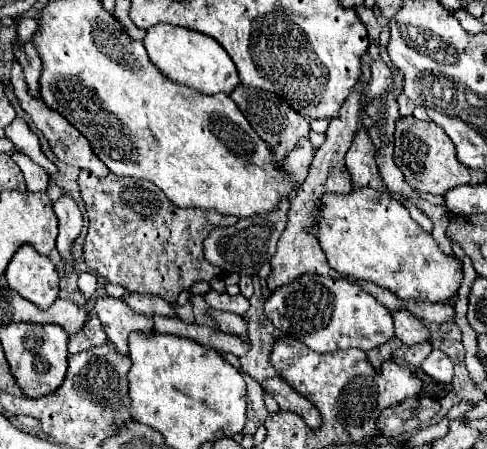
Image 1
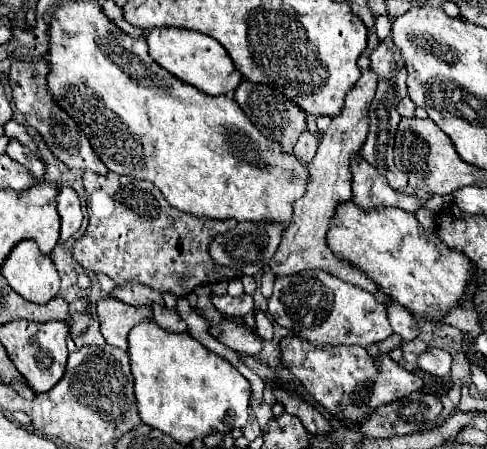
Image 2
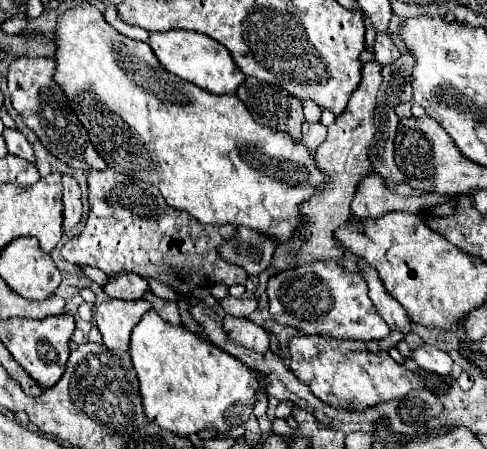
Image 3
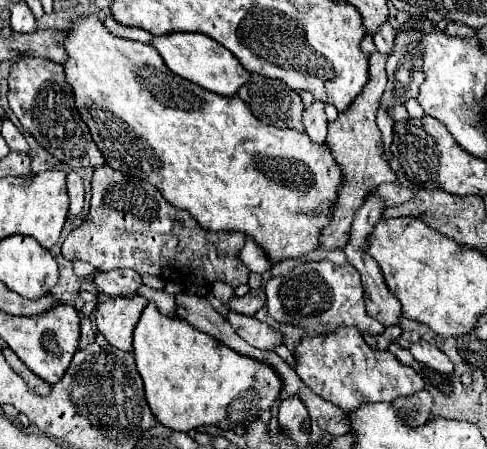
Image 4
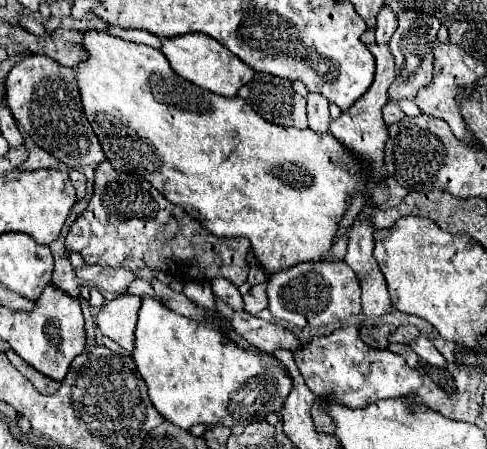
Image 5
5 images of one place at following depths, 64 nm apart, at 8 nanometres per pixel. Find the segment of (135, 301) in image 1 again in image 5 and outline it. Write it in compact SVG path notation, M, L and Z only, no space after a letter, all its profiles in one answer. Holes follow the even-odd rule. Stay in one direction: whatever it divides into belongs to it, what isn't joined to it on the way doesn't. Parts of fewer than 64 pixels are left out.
M86 264L78 270L74 270L76 276L84 282L90 282L94 286L100 286L100 290L104 292L112 292L112 294L124 294L128 284L136 278L134 272L130 270L114 270L114 268L100 268L98 264Z

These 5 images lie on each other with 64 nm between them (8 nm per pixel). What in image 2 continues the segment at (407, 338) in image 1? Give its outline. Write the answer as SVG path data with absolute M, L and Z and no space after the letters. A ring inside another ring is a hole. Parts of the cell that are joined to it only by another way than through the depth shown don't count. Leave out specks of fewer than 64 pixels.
M388 300L384 306L386 306L386 312L388 312L388 320L390 320L392 330L396 334L400 334L404 342L418 336L418 324L416 324L414 316L404 306L396 304L394 300Z

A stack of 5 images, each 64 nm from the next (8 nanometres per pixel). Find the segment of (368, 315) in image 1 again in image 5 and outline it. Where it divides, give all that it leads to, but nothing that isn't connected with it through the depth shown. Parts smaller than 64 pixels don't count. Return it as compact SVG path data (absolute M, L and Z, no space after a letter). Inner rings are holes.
M308 262L278 272L268 280L268 300L268 310L276 320L286 320L296 326L322 326L362 310L360 284L346 262Z

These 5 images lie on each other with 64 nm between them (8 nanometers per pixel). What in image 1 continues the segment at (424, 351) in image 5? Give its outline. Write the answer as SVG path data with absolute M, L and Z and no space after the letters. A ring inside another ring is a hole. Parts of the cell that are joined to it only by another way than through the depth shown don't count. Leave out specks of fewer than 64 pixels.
M432 350L428 358L420 366L428 376L432 376L438 382L450 382L452 380L452 362L442 350Z

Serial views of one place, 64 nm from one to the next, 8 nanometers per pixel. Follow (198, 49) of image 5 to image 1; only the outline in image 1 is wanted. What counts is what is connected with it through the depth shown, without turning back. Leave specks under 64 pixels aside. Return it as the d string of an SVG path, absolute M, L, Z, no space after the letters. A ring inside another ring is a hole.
M160 24L152 26L146 30L144 46L148 50L150 60L174 82L180 82L184 86L190 86L198 92L204 94L230 94L238 84L238 70L228 56L228 52L210 36L196 32L196 30L186 30L180 26L170 26L170 24Z

